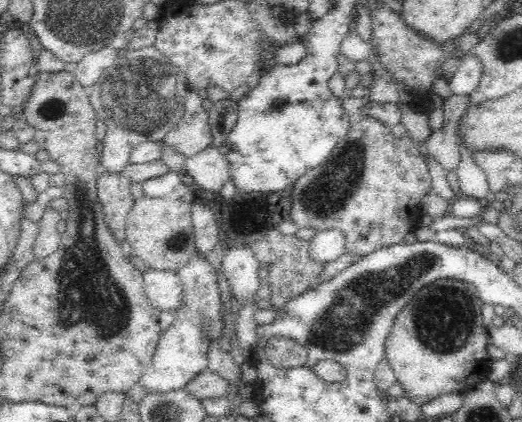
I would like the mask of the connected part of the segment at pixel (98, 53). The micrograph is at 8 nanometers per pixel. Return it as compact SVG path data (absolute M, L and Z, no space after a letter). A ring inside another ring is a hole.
M110 45L86 54L78 63L75 70L77 80L81 86L93 86L103 74L103 70L112 65L117 58L117 50Z

